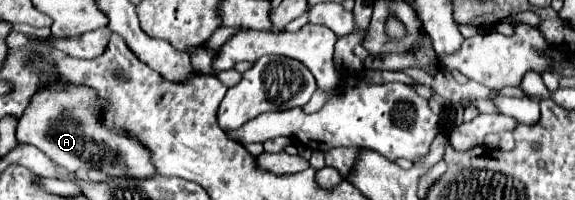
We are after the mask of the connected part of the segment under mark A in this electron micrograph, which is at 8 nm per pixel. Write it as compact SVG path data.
M53 84L31 98L17 124L17 142L37 146L47 158L51 158L51 162L67 172L97 168L109 176L111 172L135 178L153 176L155 168L149 160L149 150L145 150L129 134L105 130L101 124L101 104L103 100L99 100L99 96L87 86Z

